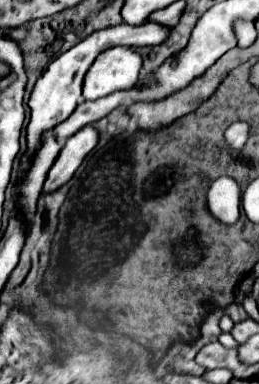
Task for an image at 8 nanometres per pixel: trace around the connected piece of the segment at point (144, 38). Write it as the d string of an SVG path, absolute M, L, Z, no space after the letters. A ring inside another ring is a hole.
M147 22L141 26L129 26L129 24L119 24L113 28L103 28L93 32L91 36L87 36L85 40L81 40L79 44L75 44L71 50L63 52L59 58L55 58L49 68L45 70L45 74L37 80L33 94L29 98L29 108L31 108L31 120L27 126L27 150L21 156L21 174L29 170L35 152L39 150L39 146L43 144L43 136L53 130L59 122L63 122L67 116L71 116L71 112L77 108L79 100L81 100L81 86L83 86L83 76L85 72L91 68L91 64L95 62L95 58L105 50L105 48L113 48L113 46L157 46L161 42L165 42L171 34L171 28L165 24L157 24L157 22Z

